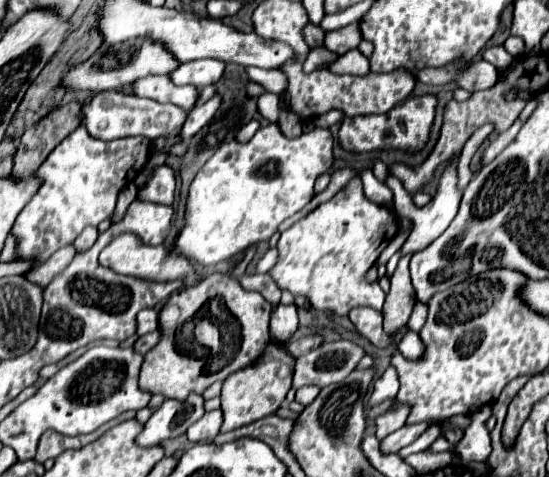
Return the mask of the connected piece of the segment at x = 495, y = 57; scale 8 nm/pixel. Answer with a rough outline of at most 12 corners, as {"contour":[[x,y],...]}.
{"contour":[[500,45],[488,47],[482,57],[494,67],[506,67],[514,61]]}

